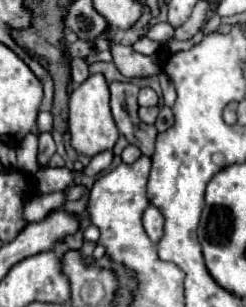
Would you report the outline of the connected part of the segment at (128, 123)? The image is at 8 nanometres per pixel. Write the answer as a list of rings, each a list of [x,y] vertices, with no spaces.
[[[111,81],[109,91],[111,91],[111,113],[113,113],[119,133],[125,135],[125,139],[131,145],[137,143],[137,147],[143,151],[143,155],[153,157],[157,129],[155,129],[155,125],[141,123],[141,119],[137,117],[139,87],[135,87],[133,83]]]

